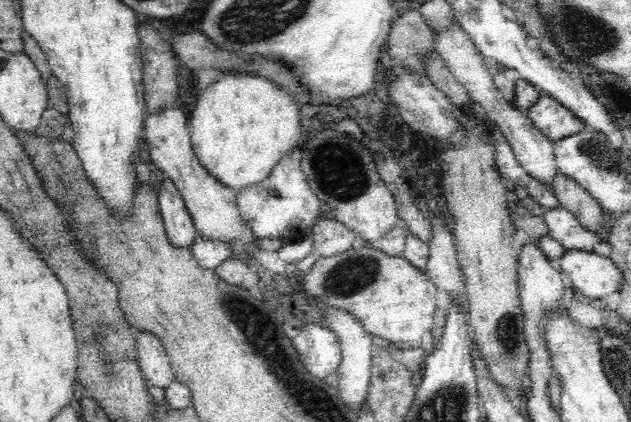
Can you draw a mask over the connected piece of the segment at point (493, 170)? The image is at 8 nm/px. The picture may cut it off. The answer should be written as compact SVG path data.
M471 98L464 107L454 104L452 108L457 130L453 130L448 146L441 152L439 160L443 174L443 193L446 204L453 216L453 233L455 233L458 263L462 270L465 293L469 305L470 325L474 333L476 350L480 354L484 372L507 395L507 400L516 401L528 398L529 364L531 349L525 333L525 314L521 308L521 293L518 287L518 255L513 244L515 223L513 211L509 208L507 184L498 166L498 145L491 134L494 124L487 118L483 108Z

